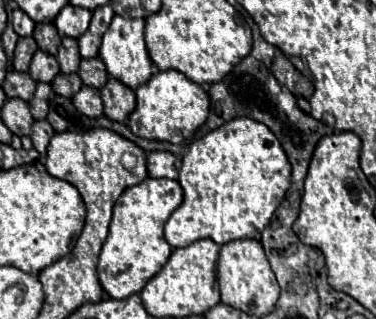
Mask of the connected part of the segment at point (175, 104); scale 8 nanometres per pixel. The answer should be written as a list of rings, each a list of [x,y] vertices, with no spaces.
[[[165,70],[151,76],[147,84],[135,90],[135,94],[137,94],[137,108],[129,116],[127,126],[139,138],[181,144],[189,140],[201,124],[205,124],[207,114],[209,114],[207,92],[177,70]]]

